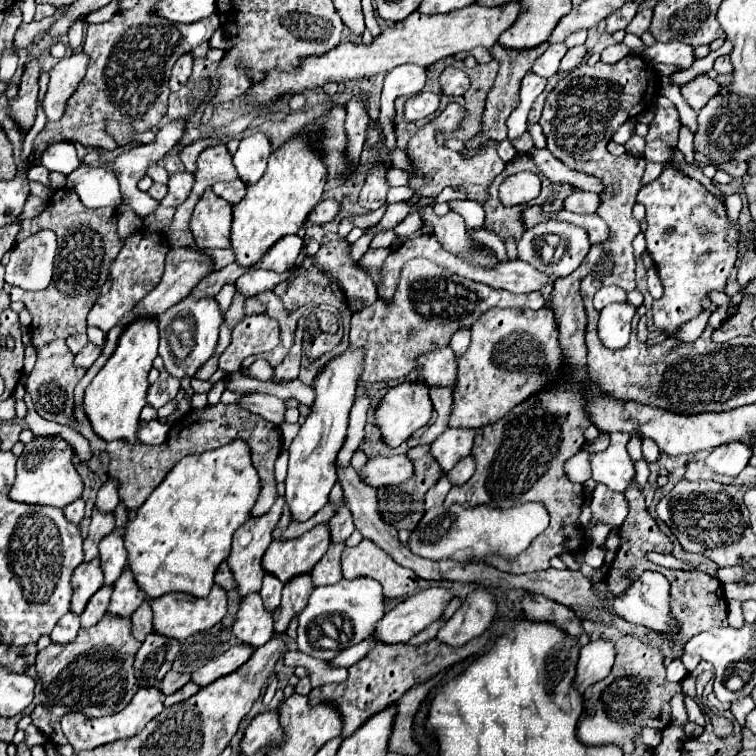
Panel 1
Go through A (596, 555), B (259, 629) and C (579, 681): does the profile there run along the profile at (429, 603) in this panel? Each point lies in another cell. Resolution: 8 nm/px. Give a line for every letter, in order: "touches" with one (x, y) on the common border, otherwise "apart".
A: apart
B: apart
C: apart

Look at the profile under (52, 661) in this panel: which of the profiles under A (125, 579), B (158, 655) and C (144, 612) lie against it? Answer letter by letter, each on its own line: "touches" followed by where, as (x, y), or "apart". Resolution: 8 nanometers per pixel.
A: touches (118, 615)
B: touches (134, 664)
C: touches (131, 631)

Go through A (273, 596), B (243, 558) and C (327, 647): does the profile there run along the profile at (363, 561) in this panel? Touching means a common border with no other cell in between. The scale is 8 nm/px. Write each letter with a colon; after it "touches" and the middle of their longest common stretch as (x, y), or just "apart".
A: apart
B: apart
C: touches (371, 578)

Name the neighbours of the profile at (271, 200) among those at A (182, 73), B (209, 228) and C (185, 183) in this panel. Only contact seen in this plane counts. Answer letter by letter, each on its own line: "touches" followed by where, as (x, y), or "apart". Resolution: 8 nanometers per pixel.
A: apart
B: touches (231, 226)
C: apart

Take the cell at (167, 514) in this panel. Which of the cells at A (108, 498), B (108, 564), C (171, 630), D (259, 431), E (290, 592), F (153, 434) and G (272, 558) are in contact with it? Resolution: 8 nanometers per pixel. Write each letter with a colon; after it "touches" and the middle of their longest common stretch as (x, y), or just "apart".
A: apart
B: touches (124, 546)
C: touches (185, 593)
D: touches (213, 449)
E: apart
F: apart
G: apart

